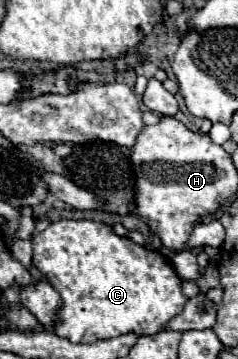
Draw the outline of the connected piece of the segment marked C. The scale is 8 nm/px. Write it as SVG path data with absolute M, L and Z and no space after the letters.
M63 219L63 221L55 221L51 223L45 231L39 231L33 235L33 265L39 269L39 273L59 291L61 299L63 299L63 307L59 311L59 317L61 321L53 327L53 331L59 335L59 337L67 337L71 343L93 343L93 341L99 341L99 339L113 339L113 337L119 337L119 335L125 335L125 333L135 333L137 337L141 335L153 335L153 333L159 333L161 329L165 329L165 325L183 311L183 305L187 301L187 297L181 293L181 279L177 277L171 261L161 253L161 251L155 251L155 249L147 249L143 245L137 245L133 243L131 239L127 237L117 237L105 223L97 223L97 221L69 221L69 219Z

